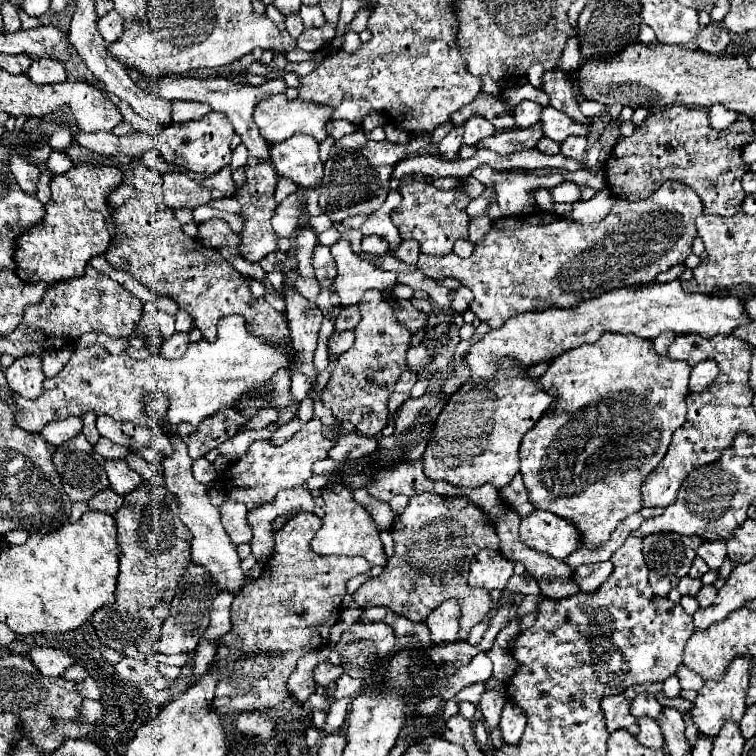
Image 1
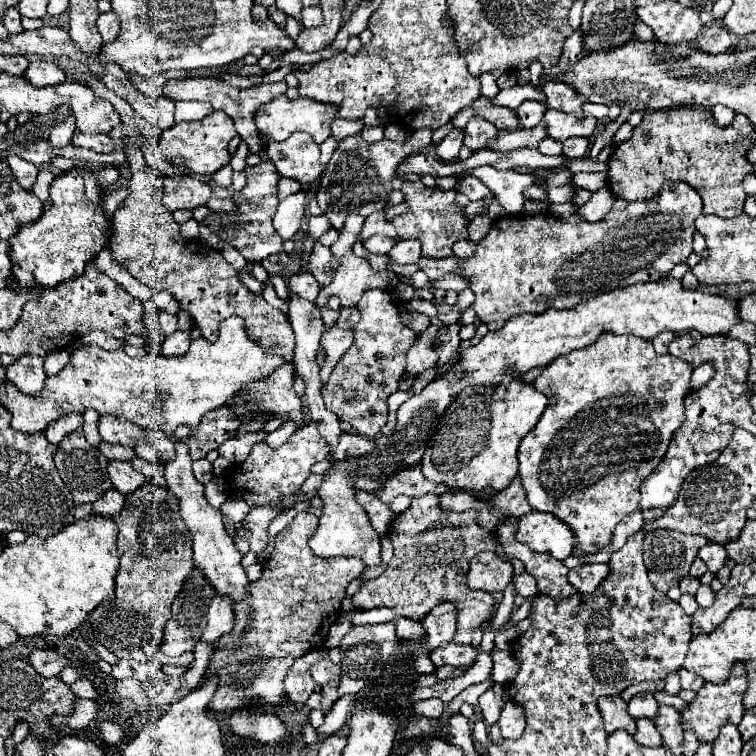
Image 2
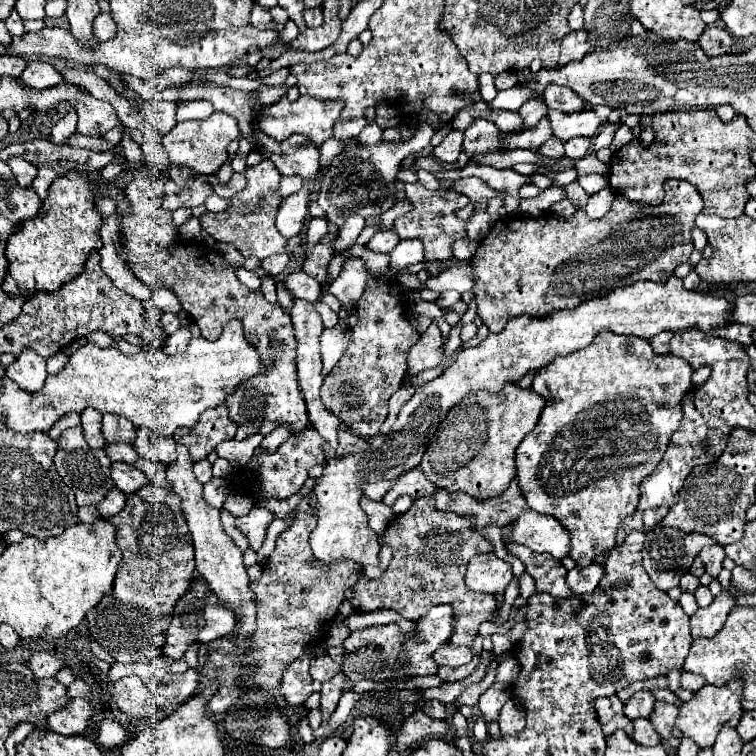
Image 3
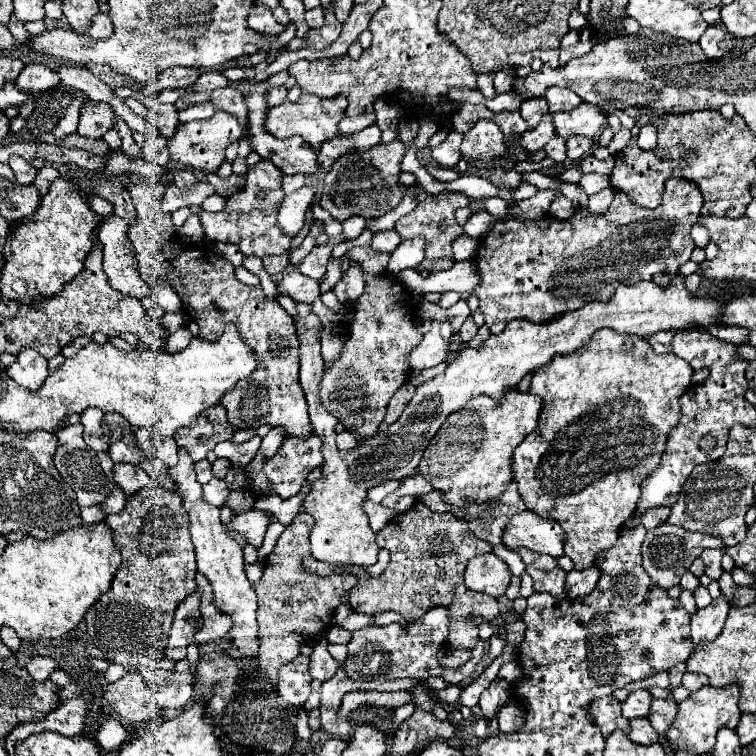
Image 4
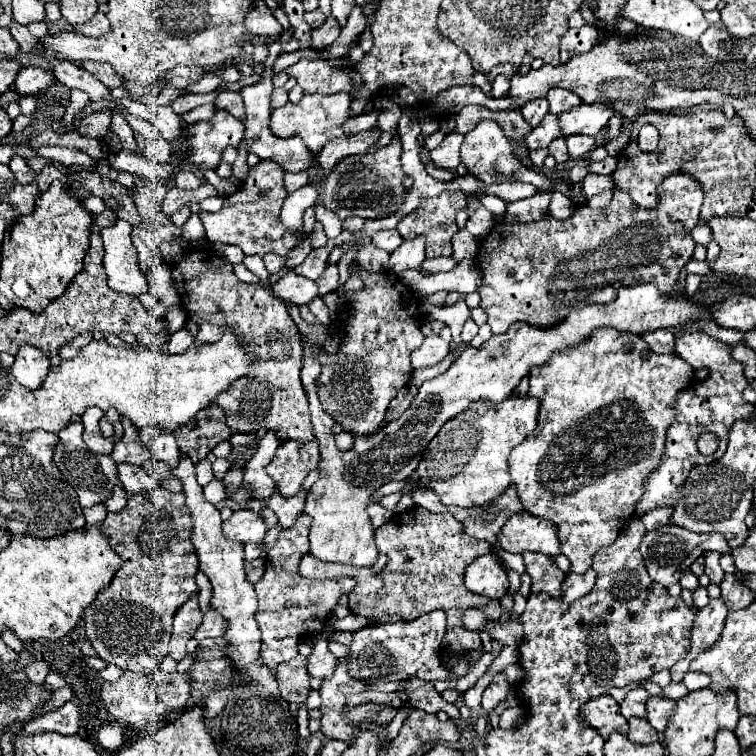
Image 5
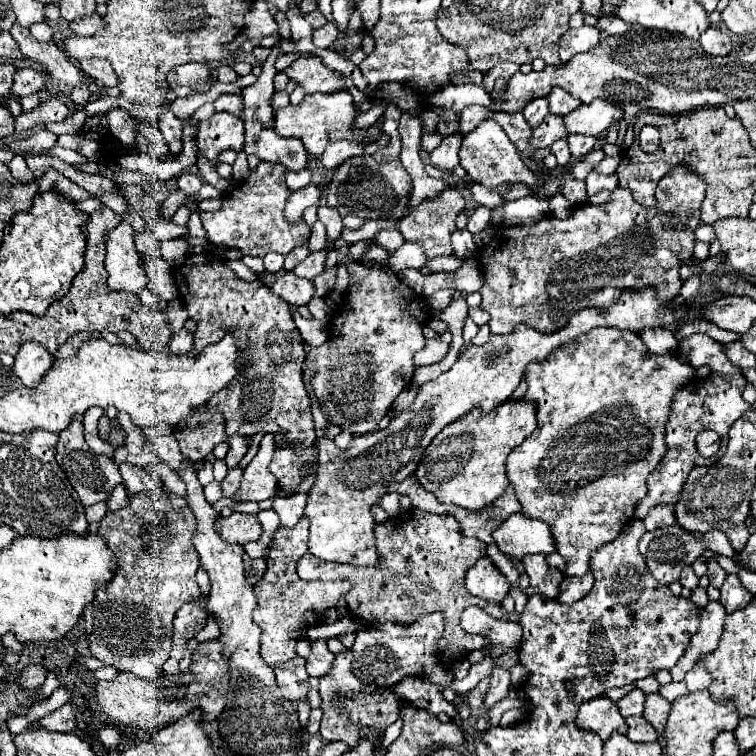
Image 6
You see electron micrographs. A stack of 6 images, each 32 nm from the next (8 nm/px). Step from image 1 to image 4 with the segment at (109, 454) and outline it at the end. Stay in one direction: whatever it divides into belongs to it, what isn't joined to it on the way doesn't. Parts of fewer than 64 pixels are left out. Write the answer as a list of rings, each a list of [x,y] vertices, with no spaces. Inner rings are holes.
[[[118,440],[118,442],[110,444],[108,454],[110,454],[112,462],[128,462],[128,464],[138,464],[144,458],[144,454],[136,448],[136,440],[130,440],[130,442]]]

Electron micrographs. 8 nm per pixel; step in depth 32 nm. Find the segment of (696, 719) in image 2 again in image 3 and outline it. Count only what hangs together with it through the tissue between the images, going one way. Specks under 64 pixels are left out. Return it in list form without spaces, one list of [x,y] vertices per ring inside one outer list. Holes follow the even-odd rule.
[[[734,676],[730,682],[726,682],[724,686],[712,686],[712,684],[706,684],[702,690],[698,690],[694,694],[694,698],[690,702],[684,702],[682,708],[680,708],[680,714],[678,714],[678,728],[676,732],[680,732],[682,736],[690,736],[694,738],[694,742],[700,746],[700,748],[706,748],[706,746],[712,746],[720,728],[724,724],[730,724],[730,726],[738,726],[740,718],[742,718],[742,706],[740,706],[740,700],[742,700],[742,692],[744,692],[744,682]]]

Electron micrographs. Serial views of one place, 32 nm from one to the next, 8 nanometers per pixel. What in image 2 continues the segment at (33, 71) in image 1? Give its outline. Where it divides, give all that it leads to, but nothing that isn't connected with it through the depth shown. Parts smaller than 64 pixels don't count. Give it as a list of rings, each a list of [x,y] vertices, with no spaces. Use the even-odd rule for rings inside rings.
[[[34,60],[24,72],[24,76],[36,86],[48,86],[48,84],[52,86],[52,84],[66,82],[66,74],[62,72],[62,68],[48,60]]]

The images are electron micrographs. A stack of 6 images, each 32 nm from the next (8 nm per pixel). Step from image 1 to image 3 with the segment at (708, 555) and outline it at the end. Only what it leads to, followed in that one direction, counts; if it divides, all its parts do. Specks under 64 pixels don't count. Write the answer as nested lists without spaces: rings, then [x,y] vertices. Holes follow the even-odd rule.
[[[712,544],[712,546],[702,548],[698,556],[700,556],[700,560],[704,562],[706,572],[708,572],[708,574],[712,574],[712,576],[716,578],[716,576],[718,576],[718,572],[722,570],[722,560],[726,558],[724,548],[722,548],[720,544]]]

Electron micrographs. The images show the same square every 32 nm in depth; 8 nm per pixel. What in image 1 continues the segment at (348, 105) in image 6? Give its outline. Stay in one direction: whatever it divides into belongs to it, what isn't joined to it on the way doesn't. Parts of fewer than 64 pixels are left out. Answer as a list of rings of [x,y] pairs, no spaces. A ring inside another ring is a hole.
[[[270,94],[266,98],[260,98],[254,110],[256,126],[260,128],[260,134],[266,138],[270,144],[280,144],[294,136],[296,132],[310,134],[318,142],[326,138],[326,122],[330,120],[330,108],[322,108],[320,104],[310,104],[304,100],[288,100],[284,94]]]

